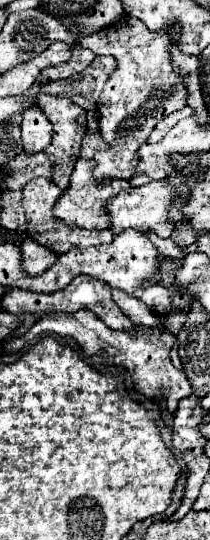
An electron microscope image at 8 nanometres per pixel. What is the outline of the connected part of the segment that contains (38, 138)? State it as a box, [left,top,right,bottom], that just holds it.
[20,107,52,155]

